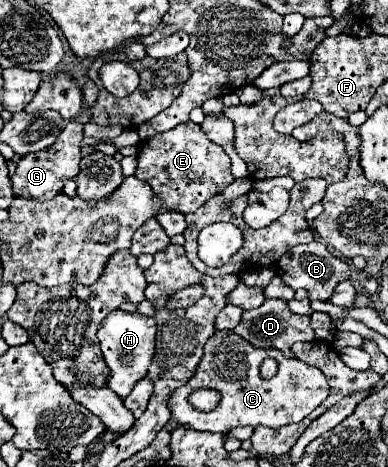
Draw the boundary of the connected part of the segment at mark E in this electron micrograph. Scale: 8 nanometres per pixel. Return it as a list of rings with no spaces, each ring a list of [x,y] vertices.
[[[192,121],[180,123],[180,127],[174,127],[172,131],[140,141],[138,167],[134,175],[148,183],[162,199],[162,209],[158,213],[178,211],[184,215],[194,213],[202,203],[206,203],[216,193],[222,193],[222,189],[234,181],[230,159],[224,149],[212,143],[202,127]]]

